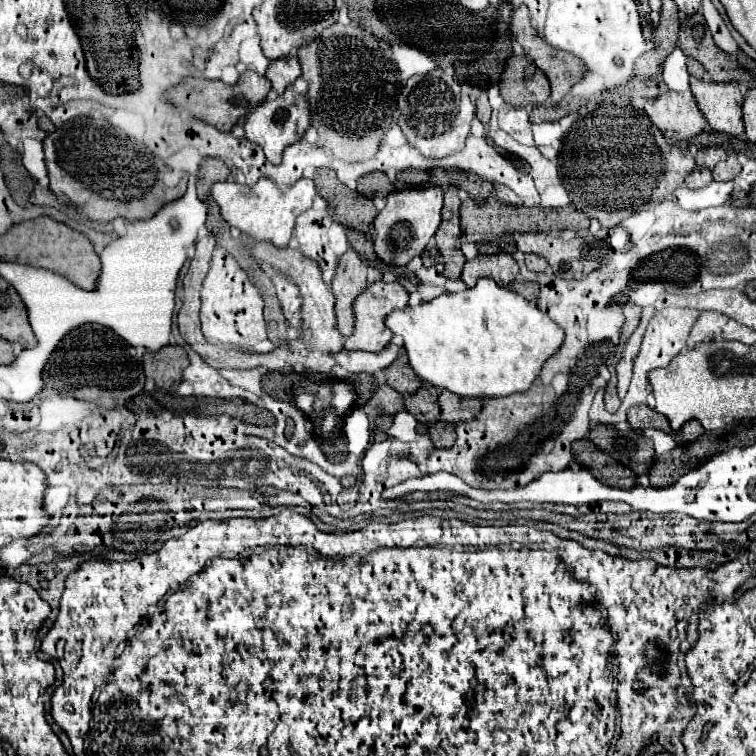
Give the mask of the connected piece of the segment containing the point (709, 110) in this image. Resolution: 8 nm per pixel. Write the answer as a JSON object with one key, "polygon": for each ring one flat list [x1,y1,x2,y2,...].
{"polygon":[[690,78,692,94,704,112,708,126,716,132,724,132,730,136,744,136,744,120,742,120,742,94,736,82,710,82]]}

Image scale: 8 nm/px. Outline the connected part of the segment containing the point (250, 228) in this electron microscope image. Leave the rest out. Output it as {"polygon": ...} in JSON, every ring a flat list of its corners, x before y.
{"polygon":[[270,178,258,180,258,184,254,184,252,188,228,180,216,182,212,186,212,198,220,206,220,214,230,226,236,226,240,232,248,234,258,242,272,242,278,248,288,246,296,216,312,206,314,196,316,196,316,188,310,178,300,178,296,184,292,184,286,190,280,190]]}

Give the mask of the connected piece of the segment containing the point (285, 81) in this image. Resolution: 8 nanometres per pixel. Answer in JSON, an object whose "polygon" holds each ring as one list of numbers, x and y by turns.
{"polygon":[[284,56,270,62,266,70,266,78,272,82,272,90,276,90,278,94,282,94,284,88,292,84,298,76,300,76,300,64,292,56]]}

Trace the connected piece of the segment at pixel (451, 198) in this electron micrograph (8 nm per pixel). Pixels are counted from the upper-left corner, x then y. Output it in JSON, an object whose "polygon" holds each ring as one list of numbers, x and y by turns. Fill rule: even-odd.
{"polygon":[[448,186,444,192,444,208,442,208,442,224,436,232,436,246,442,254,444,266,446,266,446,278,458,280,462,274,462,266,466,262,462,250,460,250,460,198,458,188]]}

